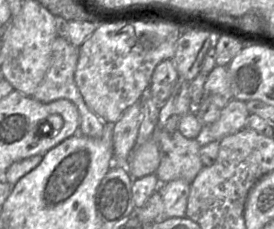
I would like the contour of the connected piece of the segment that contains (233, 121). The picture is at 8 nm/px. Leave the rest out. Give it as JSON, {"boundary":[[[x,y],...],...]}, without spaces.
{"boundary":[[[231,99],[216,121],[204,124],[201,138],[197,138],[197,140],[201,145],[205,142],[220,141],[222,138],[248,127],[248,116],[246,102]]]}

